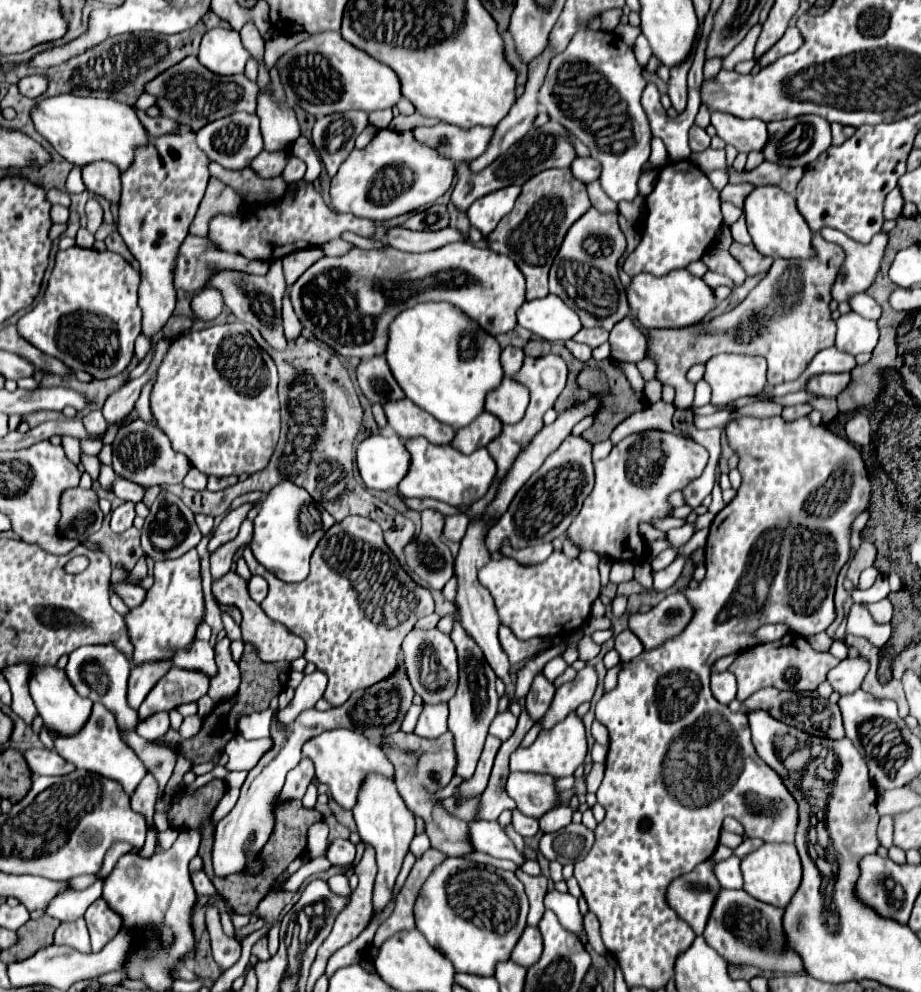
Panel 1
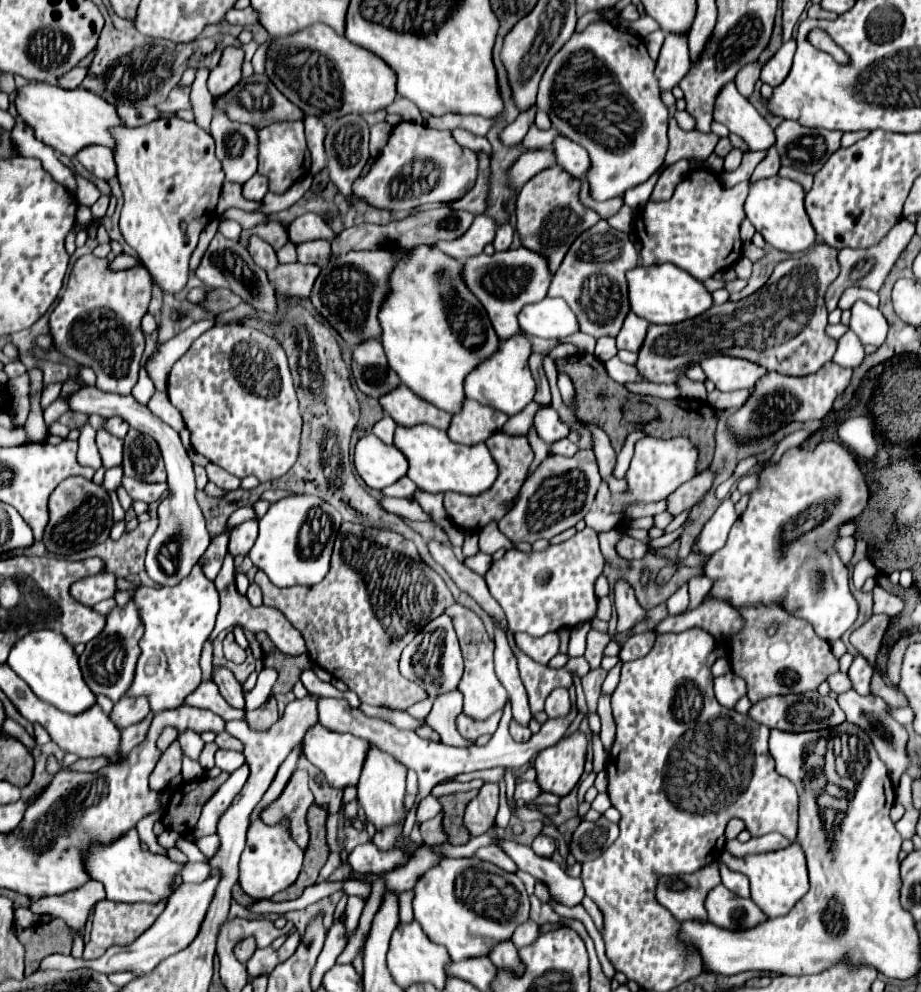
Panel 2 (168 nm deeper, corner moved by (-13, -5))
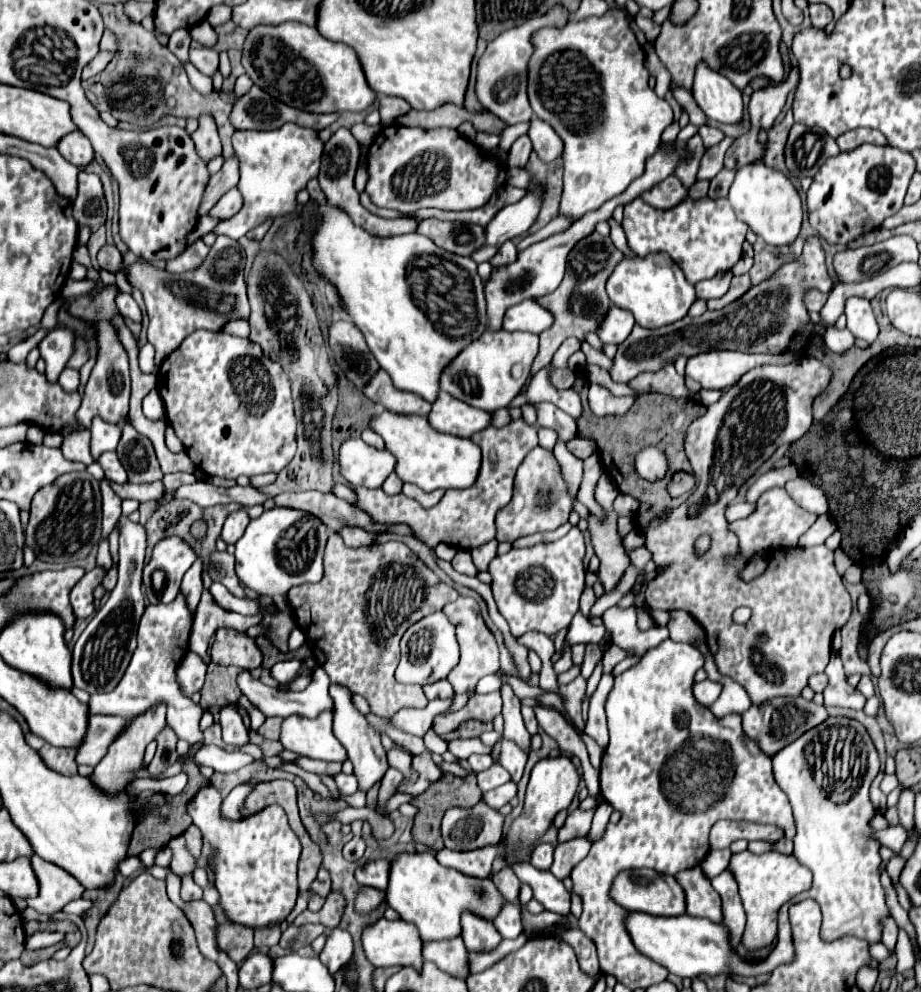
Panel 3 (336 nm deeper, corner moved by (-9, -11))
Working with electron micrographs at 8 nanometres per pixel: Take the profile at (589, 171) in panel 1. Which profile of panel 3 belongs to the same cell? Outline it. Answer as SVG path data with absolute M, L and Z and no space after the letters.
M537 117L531 119L531 129L527 135L533 141L533 151L539 155L541 161L553 163L553 161L561 159L561 151L563 151L561 139L549 123L545 123Z

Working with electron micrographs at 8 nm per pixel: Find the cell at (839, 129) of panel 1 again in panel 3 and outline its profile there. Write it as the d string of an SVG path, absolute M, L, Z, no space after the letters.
M853 129L853 131L847 131L843 133L841 137L837 137L837 145L841 151L851 151L855 149L857 145L863 145L863 143L873 143L873 145L885 145L885 137L875 131L875 129Z

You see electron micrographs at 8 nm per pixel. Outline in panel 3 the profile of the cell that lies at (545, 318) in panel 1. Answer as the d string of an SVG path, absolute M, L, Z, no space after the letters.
M523 301L511 307L503 319L505 331L527 331L541 335L549 327L553 327L553 313L535 301Z

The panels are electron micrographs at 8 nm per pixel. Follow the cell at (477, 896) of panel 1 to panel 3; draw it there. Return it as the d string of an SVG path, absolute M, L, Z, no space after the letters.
M425 851L403 853L391 863L387 903L401 915L401 919L417 925L425 943L431 943L437 939L461 937L461 915L465 911L473 911L473 915L493 921L507 901L499 895L491 879L479 879L457 869L443 867L437 863L433 853Z

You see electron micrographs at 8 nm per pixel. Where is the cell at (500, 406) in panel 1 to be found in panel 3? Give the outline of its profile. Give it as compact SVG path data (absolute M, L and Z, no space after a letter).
M485 331L473 341L457 359L443 371L441 391L447 391L459 401L465 401L483 411L497 411L509 407L509 403L521 393L529 379L531 365L539 351L539 337L521 331Z

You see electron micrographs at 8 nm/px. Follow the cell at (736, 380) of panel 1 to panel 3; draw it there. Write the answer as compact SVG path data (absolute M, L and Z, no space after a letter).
M709 351L687 361L687 377L701 383L703 389L725 391L747 371L763 365L771 355L747 355L739 351Z

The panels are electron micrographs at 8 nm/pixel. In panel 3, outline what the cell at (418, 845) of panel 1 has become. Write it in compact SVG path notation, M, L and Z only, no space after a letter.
M394 748L387 752L389 765L401 770L403 776L410 782L415 782L418 778L418 773L411 767L411 756L404 753L400 749Z

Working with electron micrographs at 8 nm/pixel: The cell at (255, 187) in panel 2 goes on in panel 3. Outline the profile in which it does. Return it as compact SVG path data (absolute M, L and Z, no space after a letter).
M231 189L231 191L227 191L227 193L219 199L219 203L211 209L211 215L213 215L213 217L221 217L221 219L229 219L229 217L233 217L239 209L241 209L241 193L239 193L237 189Z

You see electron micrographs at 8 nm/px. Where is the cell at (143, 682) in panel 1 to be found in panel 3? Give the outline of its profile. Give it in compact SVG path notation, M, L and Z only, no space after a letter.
M91 715L85 743L77 749L77 763L95 767L105 757L105 751L109 751L109 743L113 743L127 725L129 721L121 717Z

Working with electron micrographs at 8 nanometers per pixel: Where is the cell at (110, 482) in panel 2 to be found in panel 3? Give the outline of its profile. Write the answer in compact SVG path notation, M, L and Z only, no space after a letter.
M109 479L101 481L101 493L103 493L103 537L107 537L121 517L121 497L115 495Z

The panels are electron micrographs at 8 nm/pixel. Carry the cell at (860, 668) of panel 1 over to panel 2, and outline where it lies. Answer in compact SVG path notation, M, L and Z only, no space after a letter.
M833 673L833 675L827 679L827 683L829 683L831 691L835 691L835 693L845 693L845 691L851 689L849 677L847 677L845 673Z

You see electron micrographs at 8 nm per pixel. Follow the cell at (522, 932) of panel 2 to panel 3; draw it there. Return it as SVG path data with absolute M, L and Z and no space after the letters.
M507 903L499 917L493 921L497 931L503 935L503 939L517 939L523 933L523 923L521 923L521 909L519 905Z

